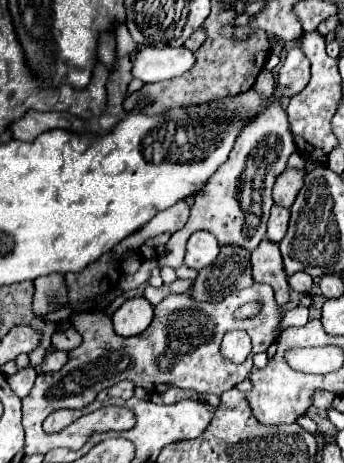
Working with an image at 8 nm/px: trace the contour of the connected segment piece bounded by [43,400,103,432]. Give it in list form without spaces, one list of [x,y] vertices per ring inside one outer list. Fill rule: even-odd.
[[[91,402],[91,404],[87,404],[85,408],[81,408],[81,410],[69,410],[69,408],[65,408],[65,410],[55,410],[53,414],[49,414],[47,416],[47,420],[43,422],[43,428],[45,428],[45,432],[61,432],[63,428],[67,428],[69,424],[73,424],[77,418],[81,418],[83,414],[87,414],[87,412],[93,412],[93,410],[97,410],[97,408],[101,408],[103,406],[103,402]]]

